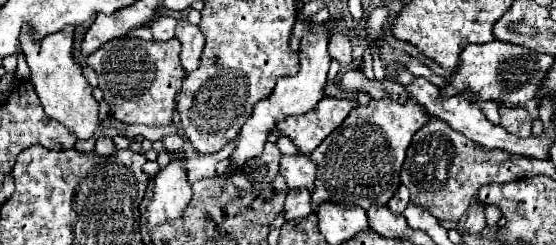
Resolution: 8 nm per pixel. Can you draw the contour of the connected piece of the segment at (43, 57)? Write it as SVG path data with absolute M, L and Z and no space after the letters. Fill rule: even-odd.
M63 28L61 32L45 36L45 40L41 40L39 44L35 44L31 36L23 36L21 52L25 54L25 60L31 68L31 82L35 86L35 92L41 100L45 114L57 120L59 124L67 126L77 140L93 138L99 126L99 116L97 116L99 104L91 96L93 88L85 80L81 66L73 60L73 28Z

